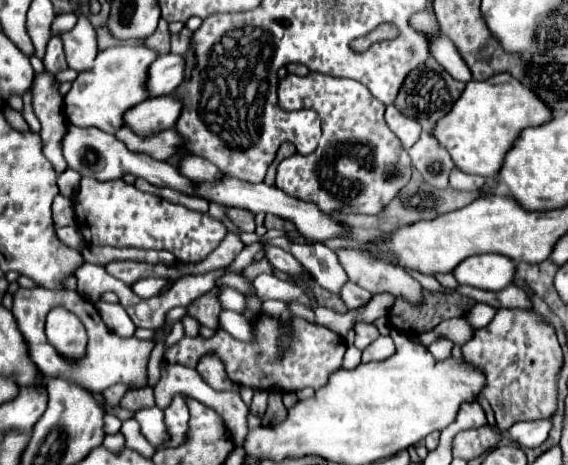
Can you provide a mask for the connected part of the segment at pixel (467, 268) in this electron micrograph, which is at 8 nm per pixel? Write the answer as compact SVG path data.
M497 254L471 256L453 270L453 276L459 284L497 292L511 284L515 276L515 262Z

